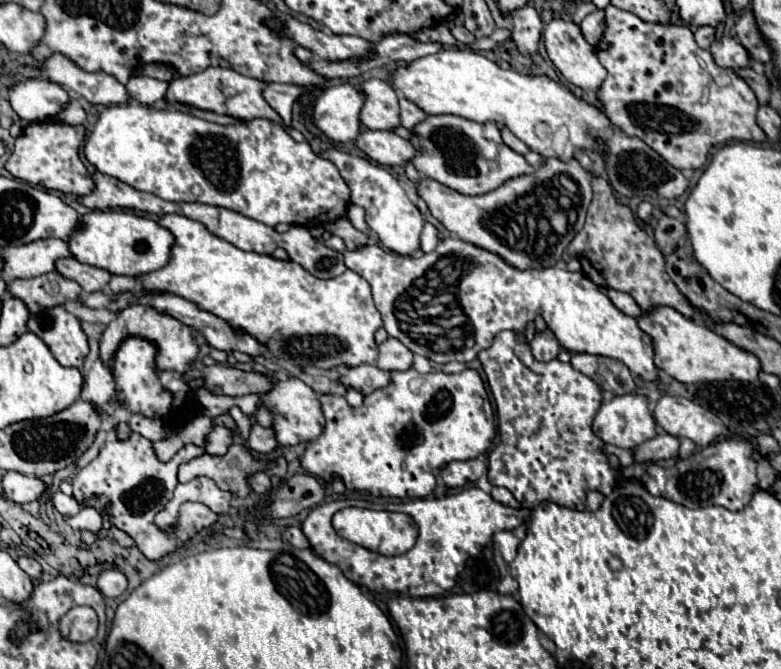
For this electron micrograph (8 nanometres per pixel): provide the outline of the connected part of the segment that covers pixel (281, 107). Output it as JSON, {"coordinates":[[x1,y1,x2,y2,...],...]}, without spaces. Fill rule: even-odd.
{"coordinates":[[266,83,266,87,262,89,262,97,282,117,286,127,292,127,292,105,302,93,304,87,292,83]]}

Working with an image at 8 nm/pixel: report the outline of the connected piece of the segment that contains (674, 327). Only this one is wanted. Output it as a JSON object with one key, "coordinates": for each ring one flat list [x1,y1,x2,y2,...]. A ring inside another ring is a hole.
{"coordinates":[[654,307,654,311,638,317,638,327,650,335,654,343,654,363,658,369,666,371,680,383,700,383,700,381,754,381,760,371,758,359,726,341,722,335,710,331,704,325,686,319,680,311,672,307]]}

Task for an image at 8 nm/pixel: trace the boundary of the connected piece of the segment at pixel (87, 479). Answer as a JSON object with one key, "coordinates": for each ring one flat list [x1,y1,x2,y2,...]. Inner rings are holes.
{"coordinates":[[132,433,126,441,112,437,100,449,98,457,94,461,90,461,76,475,76,479,74,479,74,499,80,505,90,505,90,507,96,507,98,511,108,507,110,509,110,523,116,525,118,529,126,531,128,535,132,535,136,545,140,547,140,551,148,559,156,561,156,559,164,557,166,553,172,553,174,549,178,549,182,539,178,539,178,543,172,541,168,545,168,549,164,545,162,545,162,549,158,549,160,545,154,541,154,535,162,533,162,531,154,529,154,515,170,501,172,491,178,485,178,479,176,479,178,465,184,463,184,461,190,461,194,457,200,457,200,455,204,455,204,449,190,443,190,445,180,447,178,453,168,463,162,463,156,457,156,451,154,451,150,439,146,439,138,433],[94,495,98,495,100,499,94,501,92,499]]}

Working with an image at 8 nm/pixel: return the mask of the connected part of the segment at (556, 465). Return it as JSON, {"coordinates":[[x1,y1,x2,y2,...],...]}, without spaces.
{"coordinates":[[500,331,492,347,478,353,498,413,498,443,488,455,488,481,506,487,526,509,534,509,542,501,552,501,560,507,582,511,588,491,596,489,608,495,618,483,618,471,610,469,608,457,600,451,604,443,592,433,592,419,600,409,602,391,590,377,558,359,552,361,552,367,538,367,538,373,534,373,520,359,516,339,514,331]]}

